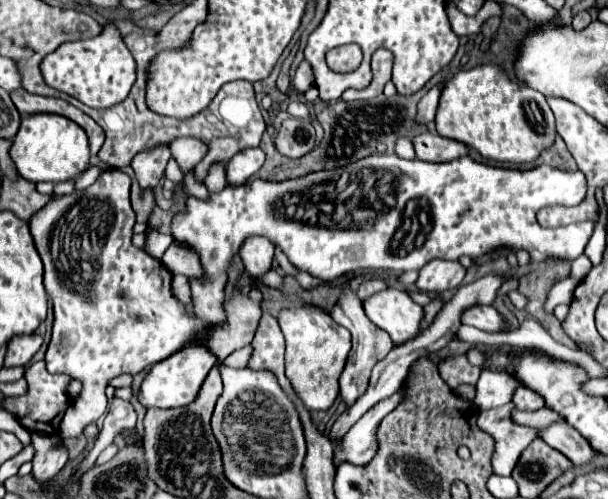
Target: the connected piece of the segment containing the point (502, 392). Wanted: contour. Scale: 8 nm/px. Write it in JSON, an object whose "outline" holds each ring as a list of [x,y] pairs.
{"outline":[[[482,370],[480,380],[476,384],[476,398],[474,404],[480,410],[490,410],[496,406],[504,406],[512,400],[512,394],[516,392],[516,386],[520,382],[506,372],[492,372],[492,370]]]}

